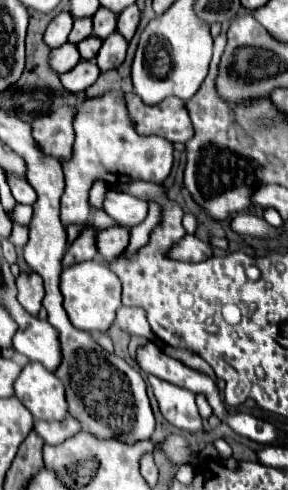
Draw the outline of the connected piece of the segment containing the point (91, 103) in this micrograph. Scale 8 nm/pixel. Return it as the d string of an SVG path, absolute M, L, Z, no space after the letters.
M107 90L101 96L87 98L79 104L75 120L75 142L69 158L61 160L65 172L65 192L61 198L61 222L81 224L89 220L89 190L97 180L103 182L153 182L163 184L173 168L173 144L161 136L143 136L135 130L125 104L125 94Z

